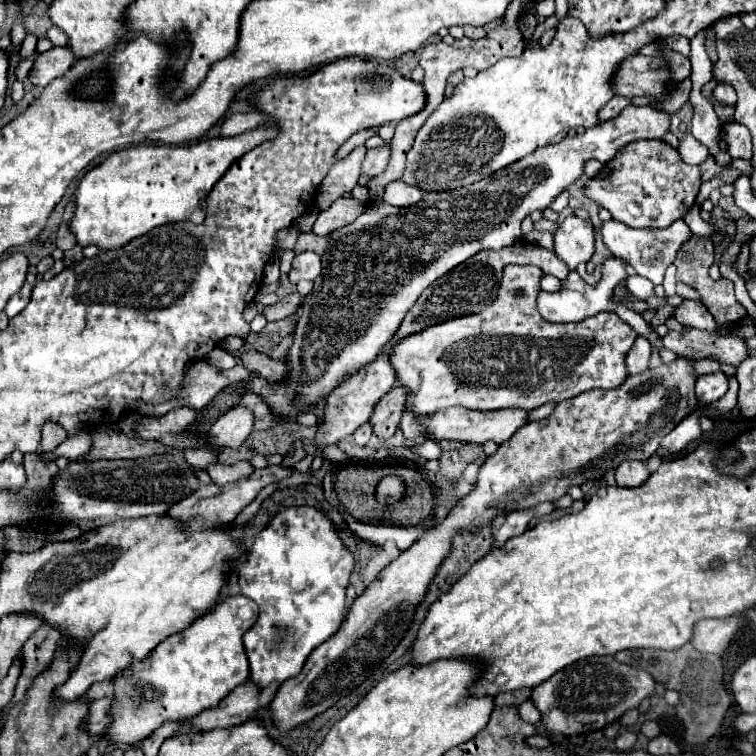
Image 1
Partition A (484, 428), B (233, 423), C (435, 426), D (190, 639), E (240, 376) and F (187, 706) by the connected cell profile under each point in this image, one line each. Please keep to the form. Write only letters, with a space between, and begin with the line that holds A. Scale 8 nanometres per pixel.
A C
B
D F
E

